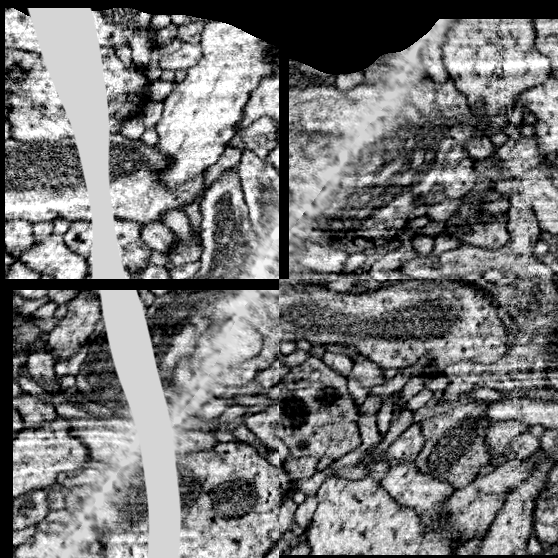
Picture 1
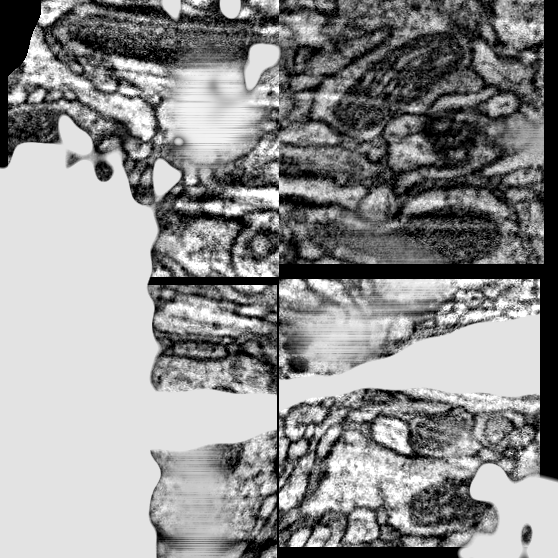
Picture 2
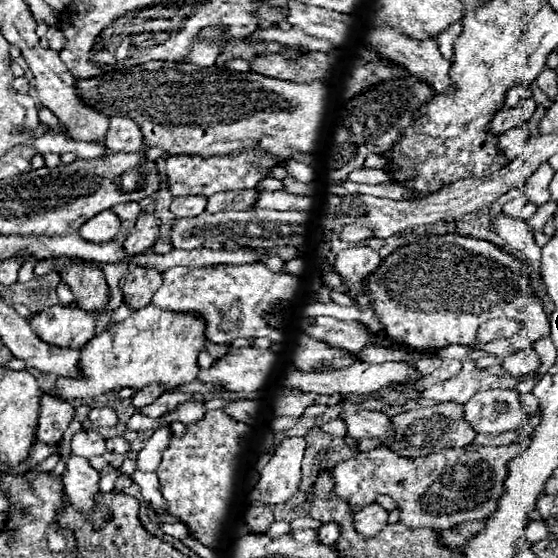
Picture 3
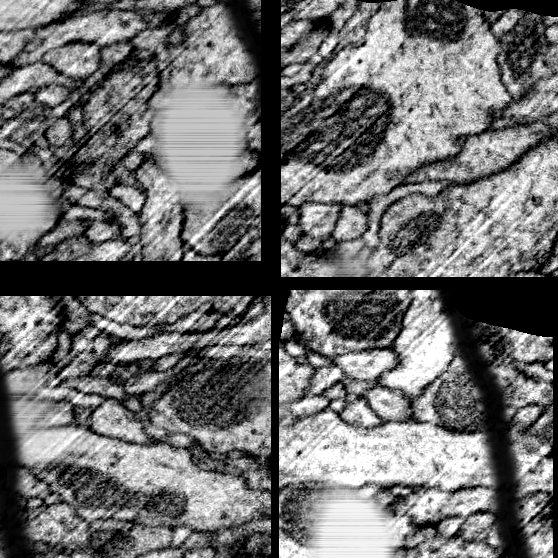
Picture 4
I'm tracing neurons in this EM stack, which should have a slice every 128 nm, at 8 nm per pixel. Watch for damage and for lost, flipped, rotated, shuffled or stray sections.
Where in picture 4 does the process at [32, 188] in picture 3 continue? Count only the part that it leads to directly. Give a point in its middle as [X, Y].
[429, 508]

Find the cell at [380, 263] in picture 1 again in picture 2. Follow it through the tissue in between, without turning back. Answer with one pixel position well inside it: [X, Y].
[380, 206]

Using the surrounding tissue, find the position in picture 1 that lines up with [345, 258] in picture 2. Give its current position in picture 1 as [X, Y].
[339, 340]

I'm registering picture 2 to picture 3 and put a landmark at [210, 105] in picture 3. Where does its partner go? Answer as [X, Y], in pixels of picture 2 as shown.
[215, 55]

